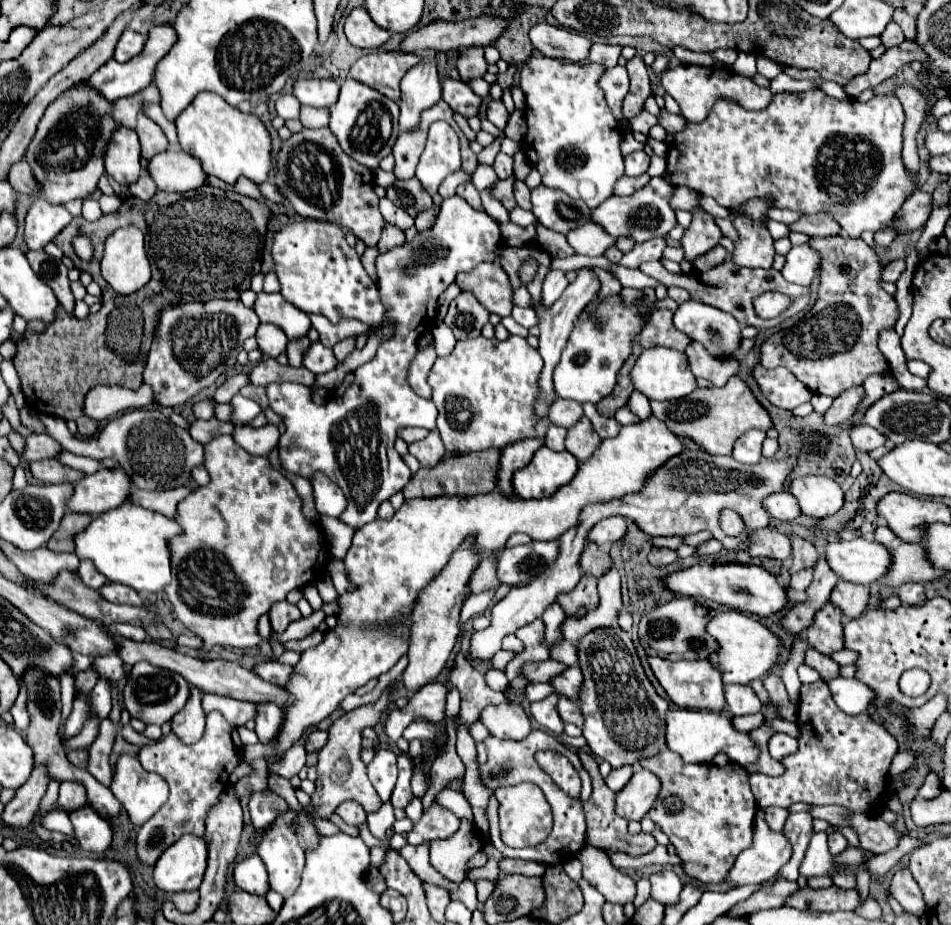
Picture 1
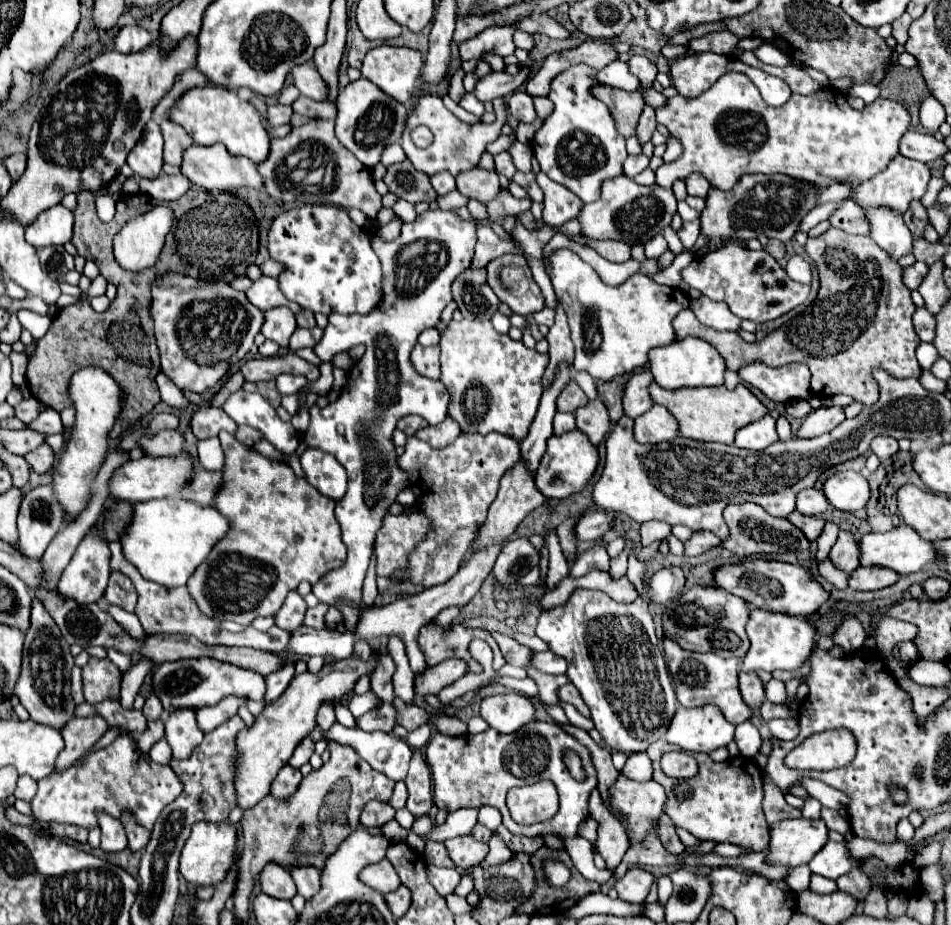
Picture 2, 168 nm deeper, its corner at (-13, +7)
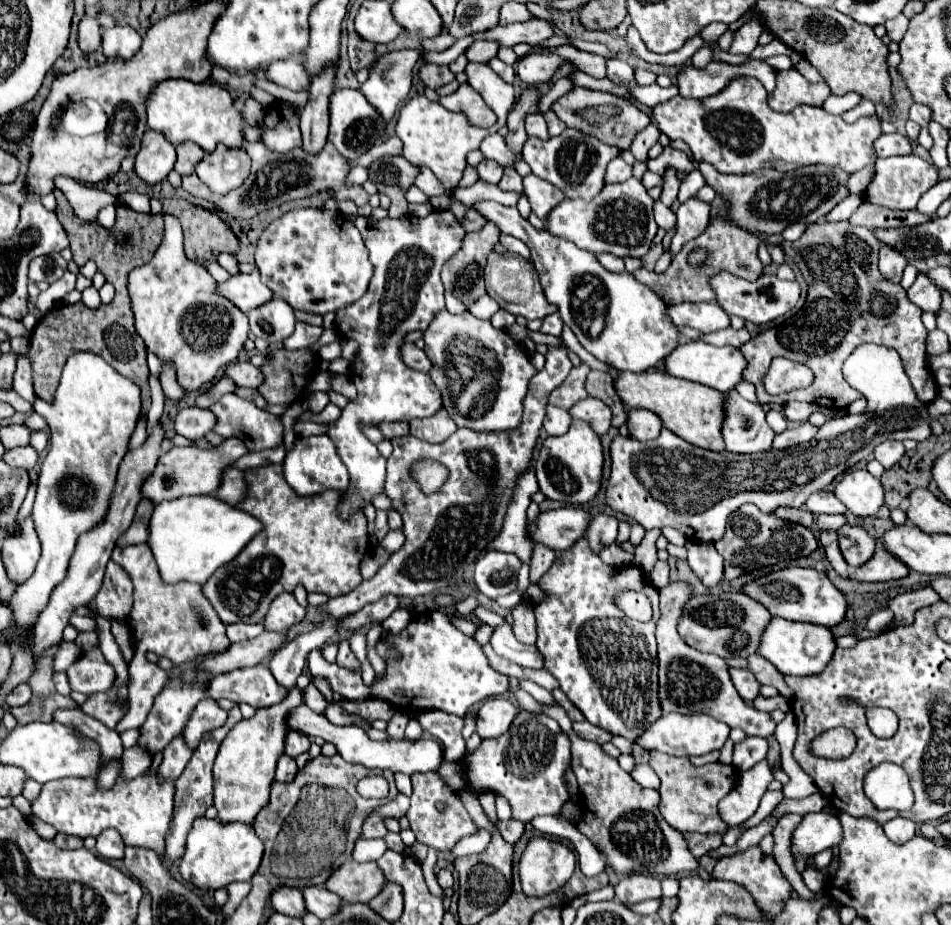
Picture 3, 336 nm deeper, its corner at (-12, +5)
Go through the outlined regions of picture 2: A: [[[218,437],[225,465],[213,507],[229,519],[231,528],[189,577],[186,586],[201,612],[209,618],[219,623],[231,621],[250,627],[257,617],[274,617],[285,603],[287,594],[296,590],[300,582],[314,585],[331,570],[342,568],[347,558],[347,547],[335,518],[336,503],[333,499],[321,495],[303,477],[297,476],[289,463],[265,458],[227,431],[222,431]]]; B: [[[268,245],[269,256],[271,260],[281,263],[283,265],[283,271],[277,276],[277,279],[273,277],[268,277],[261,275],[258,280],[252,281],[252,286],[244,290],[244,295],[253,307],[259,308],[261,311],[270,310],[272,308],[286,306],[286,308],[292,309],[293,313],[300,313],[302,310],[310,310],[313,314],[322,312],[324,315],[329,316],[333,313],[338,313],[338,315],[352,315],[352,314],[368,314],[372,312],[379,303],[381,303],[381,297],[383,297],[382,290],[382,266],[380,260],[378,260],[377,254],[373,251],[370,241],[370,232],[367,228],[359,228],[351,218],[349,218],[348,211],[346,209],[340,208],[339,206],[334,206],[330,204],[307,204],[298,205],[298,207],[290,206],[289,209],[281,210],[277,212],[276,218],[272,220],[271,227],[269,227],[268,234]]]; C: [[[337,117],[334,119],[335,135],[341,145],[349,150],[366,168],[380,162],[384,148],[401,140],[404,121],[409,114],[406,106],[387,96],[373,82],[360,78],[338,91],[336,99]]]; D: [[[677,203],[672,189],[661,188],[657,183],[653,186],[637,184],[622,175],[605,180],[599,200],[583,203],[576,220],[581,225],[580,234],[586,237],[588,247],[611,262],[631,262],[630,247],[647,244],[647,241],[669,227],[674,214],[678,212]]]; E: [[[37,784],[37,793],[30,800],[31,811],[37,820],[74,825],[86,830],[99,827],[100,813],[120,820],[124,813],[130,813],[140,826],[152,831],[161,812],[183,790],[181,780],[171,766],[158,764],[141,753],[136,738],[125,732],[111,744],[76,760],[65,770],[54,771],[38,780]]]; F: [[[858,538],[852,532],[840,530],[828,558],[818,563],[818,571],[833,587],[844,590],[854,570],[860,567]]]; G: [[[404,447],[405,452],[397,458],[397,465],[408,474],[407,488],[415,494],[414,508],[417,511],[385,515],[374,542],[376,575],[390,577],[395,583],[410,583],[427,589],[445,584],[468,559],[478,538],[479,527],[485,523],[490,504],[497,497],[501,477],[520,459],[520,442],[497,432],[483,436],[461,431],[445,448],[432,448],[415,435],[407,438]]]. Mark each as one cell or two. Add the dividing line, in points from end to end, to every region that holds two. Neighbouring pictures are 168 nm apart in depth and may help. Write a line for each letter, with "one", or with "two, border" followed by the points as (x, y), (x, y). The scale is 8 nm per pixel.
A: one
B: two, border (277, 279), (280, 291), (301, 308)
C: one
D: two, border (586, 239), (615, 239), (624, 241), (629, 247)
E: one
F: two, border (829, 556), (842, 571), (850, 574)
G: two, border (416, 511), (427, 518), (429, 530), (407, 557), (405, 567), (398, 568), (389, 576)

